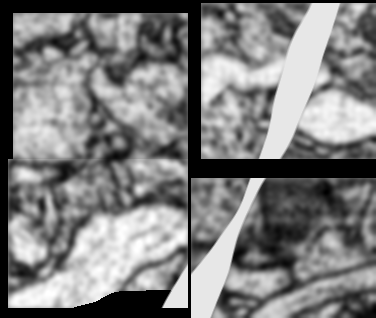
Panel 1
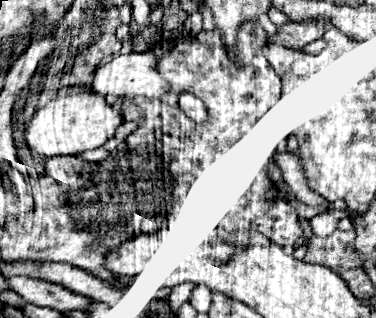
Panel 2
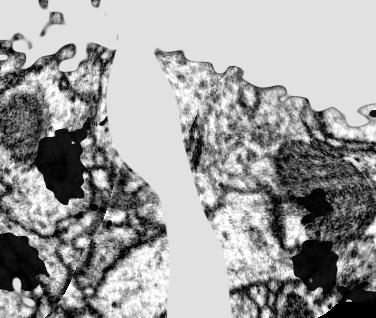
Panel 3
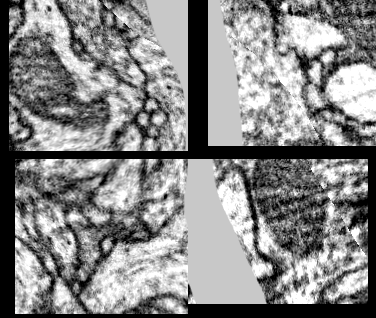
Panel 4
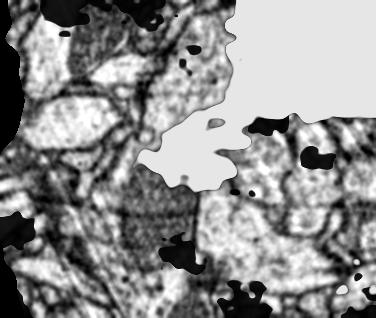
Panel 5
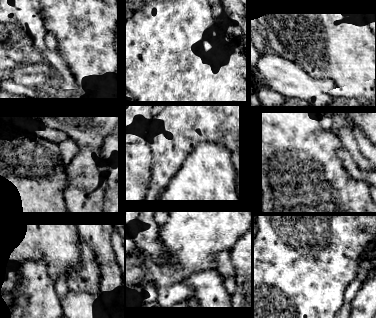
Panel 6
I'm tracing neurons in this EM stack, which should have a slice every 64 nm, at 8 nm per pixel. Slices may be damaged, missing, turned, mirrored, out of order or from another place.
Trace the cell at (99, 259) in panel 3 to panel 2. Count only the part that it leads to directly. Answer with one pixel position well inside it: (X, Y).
(334, 251)

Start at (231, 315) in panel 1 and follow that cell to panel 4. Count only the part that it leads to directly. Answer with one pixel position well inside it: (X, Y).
(174, 306)

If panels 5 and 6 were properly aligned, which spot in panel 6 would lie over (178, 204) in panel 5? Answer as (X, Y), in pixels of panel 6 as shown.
(281, 201)

